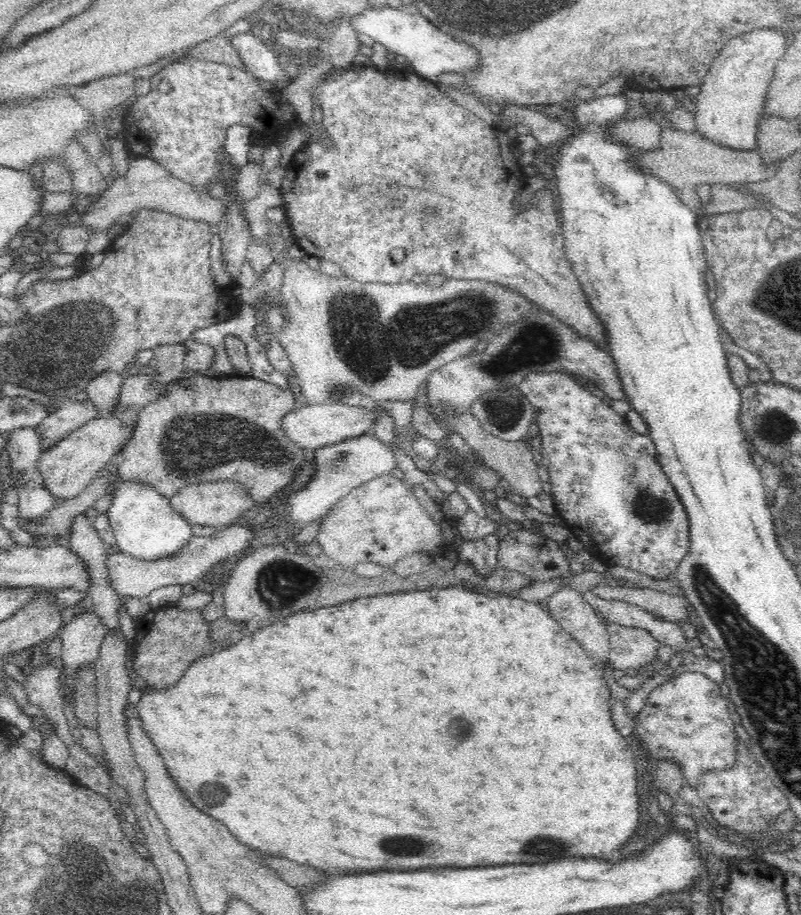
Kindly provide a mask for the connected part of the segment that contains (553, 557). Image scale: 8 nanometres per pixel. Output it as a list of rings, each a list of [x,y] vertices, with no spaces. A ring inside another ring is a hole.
[[[531,529],[510,530],[499,542],[496,565],[504,570],[514,570],[532,577],[535,581],[546,582],[564,576],[570,571],[572,558],[560,549],[560,545]]]

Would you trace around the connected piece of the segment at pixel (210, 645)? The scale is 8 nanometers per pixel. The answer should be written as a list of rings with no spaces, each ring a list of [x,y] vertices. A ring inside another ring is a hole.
[[[164,606],[158,610],[152,609],[136,624],[132,641],[136,644],[133,670],[145,682],[155,688],[170,688],[174,686],[184,672],[204,656],[212,654],[216,646],[210,638],[210,622],[202,617],[202,610],[182,611],[175,606]]]

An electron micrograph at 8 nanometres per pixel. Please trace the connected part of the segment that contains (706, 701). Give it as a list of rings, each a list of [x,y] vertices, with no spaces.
[[[684,672],[680,676],[675,676],[656,691],[653,691],[642,708],[642,712],[634,717],[636,727],[634,738],[640,738],[643,748],[646,748],[646,756],[658,756],[658,758],[672,758],[684,768],[686,784],[692,784],[692,788],[697,785],[700,775],[711,770],[724,770],[736,764],[737,744],[736,732],[732,728],[730,720],[729,701],[720,695],[720,686],[712,682],[700,672]]]

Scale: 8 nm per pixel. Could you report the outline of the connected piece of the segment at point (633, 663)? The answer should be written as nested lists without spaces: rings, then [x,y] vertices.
[[[620,624],[606,625],[610,633],[609,660],[615,669],[640,670],[644,664],[654,663],[661,644],[643,628],[630,628]]]

